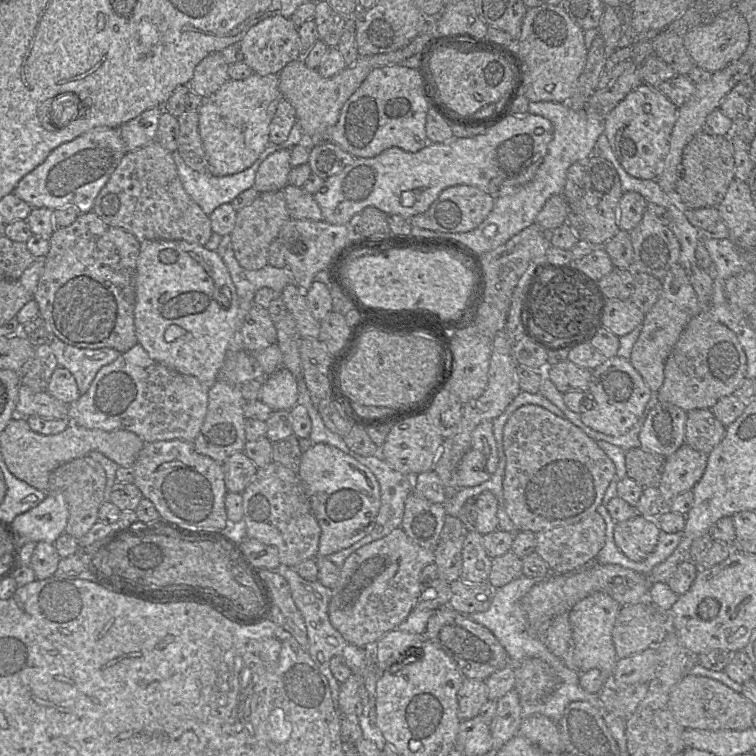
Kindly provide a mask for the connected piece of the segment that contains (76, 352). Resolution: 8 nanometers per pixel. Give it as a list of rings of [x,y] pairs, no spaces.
[[[52,336],[49,345],[57,358],[58,366],[68,369],[74,376],[81,395],[88,391],[97,372],[121,354],[113,348],[78,348],[56,336]]]

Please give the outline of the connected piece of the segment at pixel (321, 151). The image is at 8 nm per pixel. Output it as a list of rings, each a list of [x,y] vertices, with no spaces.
[[[332,141],[321,142],[309,151],[308,164],[312,174],[327,179],[352,164],[356,157]]]

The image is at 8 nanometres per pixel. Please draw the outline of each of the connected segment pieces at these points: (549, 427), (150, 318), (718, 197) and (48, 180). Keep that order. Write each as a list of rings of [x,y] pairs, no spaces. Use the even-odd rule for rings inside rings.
[[[524,405],[508,419],[503,431],[506,467],[503,495],[506,512],[518,531],[535,534],[558,526],[580,521],[596,511],[603,496],[616,476],[613,461],[568,419],[562,419],[537,405]]]
[[[149,240],[141,242],[136,267],[134,325],[138,340],[137,343],[143,346],[152,359],[177,372],[194,376],[203,385],[211,387],[217,380],[218,372],[227,357],[229,341],[241,324],[241,300],[238,298],[236,287],[231,279],[227,266],[216,251],[208,250],[200,244],[190,243],[184,240]]]
[[[701,131],[684,149],[675,198],[683,209],[717,207],[734,179],[735,162],[730,138]]]
[[[96,127],[53,149],[40,165],[18,182],[13,193],[32,208],[55,210],[74,205],[80,213],[90,212],[95,198],[126,153],[118,127]]]

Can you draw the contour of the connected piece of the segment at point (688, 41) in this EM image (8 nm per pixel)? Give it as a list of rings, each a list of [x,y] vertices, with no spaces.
[[[731,7],[719,13],[711,23],[688,31],[683,35],[683,43],[694,65],[714,73],[742,56],[749,43],[749,27],[739,11]]]

